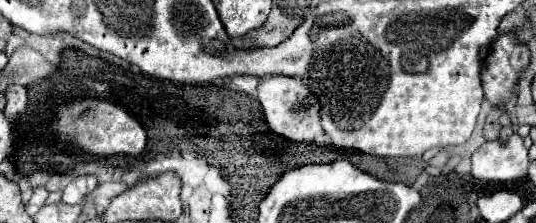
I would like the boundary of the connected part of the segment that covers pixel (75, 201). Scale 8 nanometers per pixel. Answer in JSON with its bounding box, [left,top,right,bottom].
[63,175,97,205]

